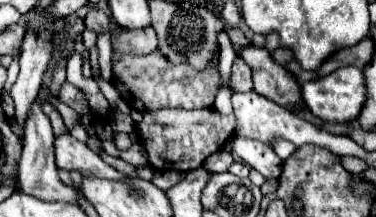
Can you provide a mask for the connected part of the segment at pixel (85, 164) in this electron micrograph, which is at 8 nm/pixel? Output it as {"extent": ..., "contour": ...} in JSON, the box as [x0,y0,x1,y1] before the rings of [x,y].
{"extent":[55,132,123,180],"contour":[[[63,132],[61,136],[55,138],[55,158],[57,168],[63,170],[79,170],[81,174],[95,174],[111,180],[123,178],[121,172],[107,166],[87,144],[73,138],[71,132]]]}

